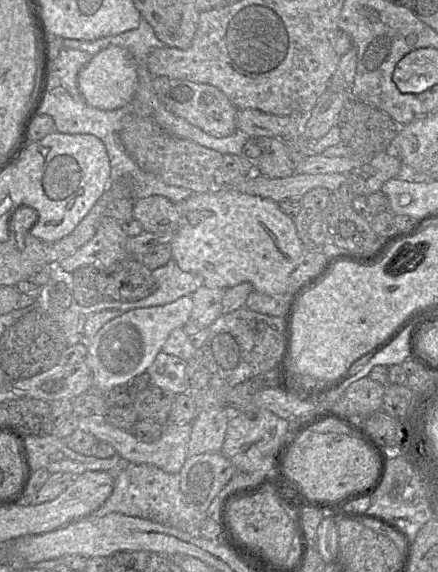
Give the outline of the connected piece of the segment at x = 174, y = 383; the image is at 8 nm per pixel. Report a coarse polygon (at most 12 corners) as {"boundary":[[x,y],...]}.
{"boundary":[[160,351],[146,372],[151,385],[189,392],[186,360]]}

